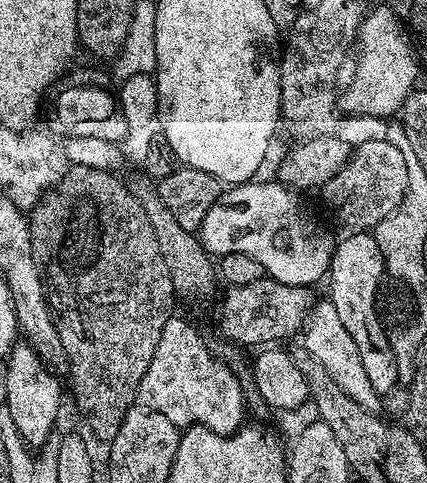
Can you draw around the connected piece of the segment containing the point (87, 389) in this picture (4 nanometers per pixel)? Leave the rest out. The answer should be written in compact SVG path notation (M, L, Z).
M73 165L64 177L64 181L55 187L47 196L40 199L35 210L28 219L30 236L32 237L32 255L36 266L44 279L44 288L48 300L48 309L52 311L52 319L56 325L58 336L62 340L62 348L66 352L66 374L72 377L72 398L88 425L88 430L103 444L111 444L114 436L118 436L118 428L122 428L122 420L126 420L126 412L137 405L136 393L142 384L142 376L146 376L146 368L150 368L150 360L154 356L154 348L158 348L158 340L162 340L162 328L166 328L170 317L168 305L174 299L170 272L166 268L166 260L162 260L162 251L158 249L158 236L154 236L154 228L150 228L150 220L146 220L146 212L140 201L132 194L127 185L116 179L115 173L102 170L99 166Z

